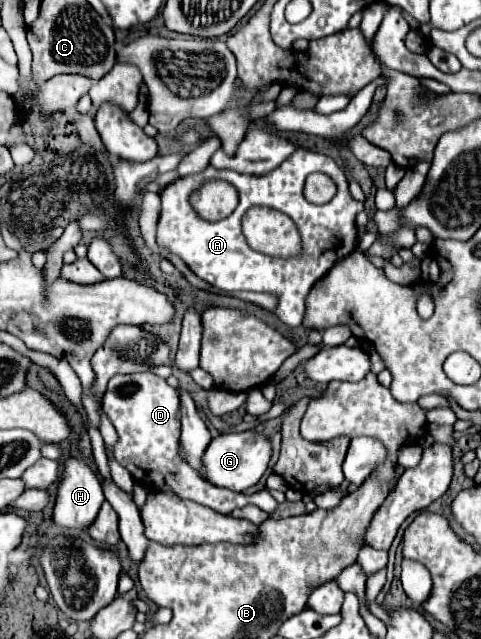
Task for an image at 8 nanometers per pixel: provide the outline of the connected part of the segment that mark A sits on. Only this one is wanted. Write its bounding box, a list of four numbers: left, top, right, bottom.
[157,149,363,327]

